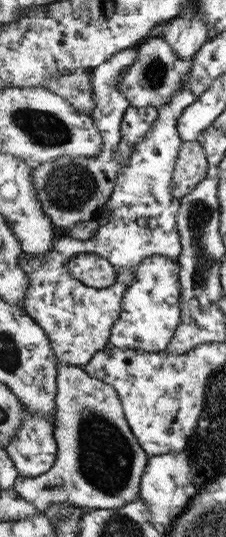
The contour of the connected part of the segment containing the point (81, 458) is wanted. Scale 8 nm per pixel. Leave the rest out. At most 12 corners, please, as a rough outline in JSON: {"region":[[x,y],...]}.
{"region":[[59,364],[59,458],[16,490],[116,509],[150,454],[118,389]]}

